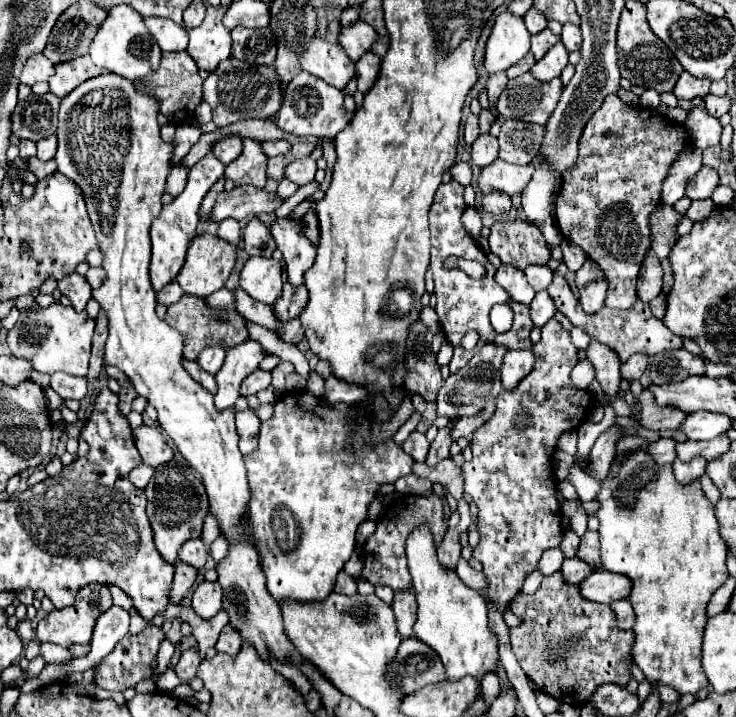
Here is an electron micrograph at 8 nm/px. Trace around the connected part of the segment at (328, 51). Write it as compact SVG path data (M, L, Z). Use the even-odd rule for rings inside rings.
M311 38L309 44L299 54L301 68L323 78L327 84L345 88L355 74L355 62L339 48L337 42L327 42L323 38Z

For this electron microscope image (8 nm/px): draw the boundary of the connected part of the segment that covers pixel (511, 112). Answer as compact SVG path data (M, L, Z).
M523 74L509 80L507 88L497 100L497 112L501 118L535 122L545 126L561 98L561 92L563 86L559 78L543 84L531 74Z

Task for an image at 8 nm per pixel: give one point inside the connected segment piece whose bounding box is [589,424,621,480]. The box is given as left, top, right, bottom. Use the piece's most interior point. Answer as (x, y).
(604, 450)

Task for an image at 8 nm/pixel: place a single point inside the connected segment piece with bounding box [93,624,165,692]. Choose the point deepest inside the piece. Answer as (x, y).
(129, 662)

